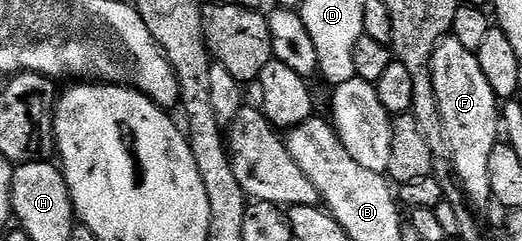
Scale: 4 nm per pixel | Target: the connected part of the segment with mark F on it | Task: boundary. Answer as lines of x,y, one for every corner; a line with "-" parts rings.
453,37
441,40
435,47
428,60
429,75
434,103
438,106
438,119
442,122
442,135
450,146
450,159
458,174
457,186
471,204
489,204
492,196
488,181
488,157
500,139
500,100
484,77
477,54
464,49
460,41

